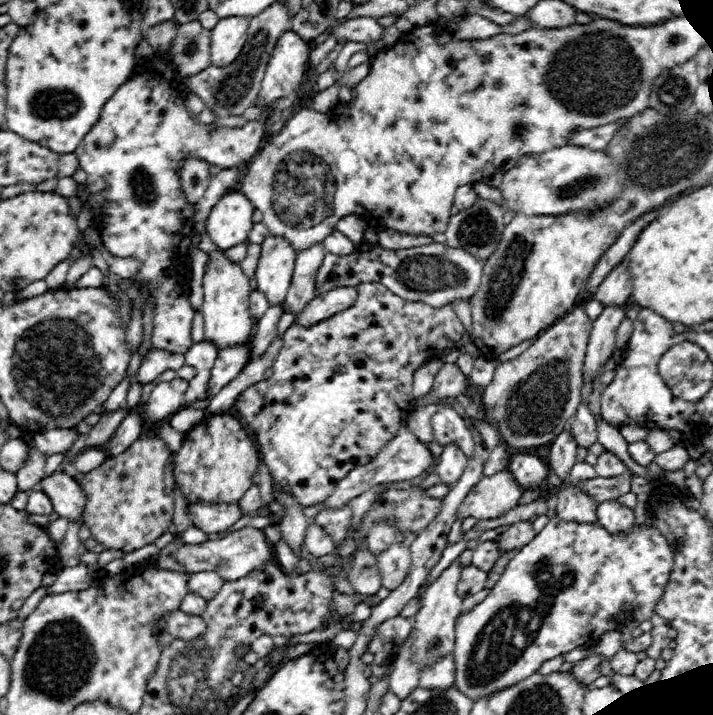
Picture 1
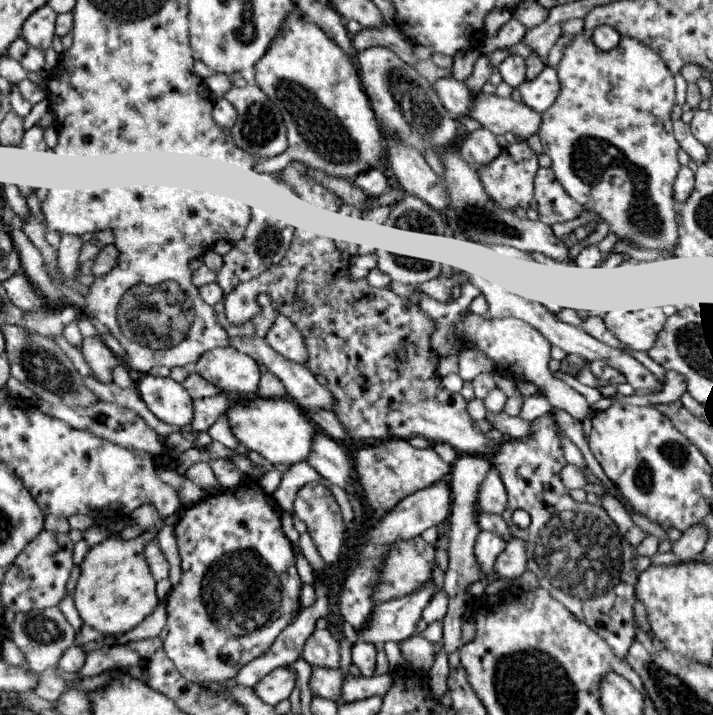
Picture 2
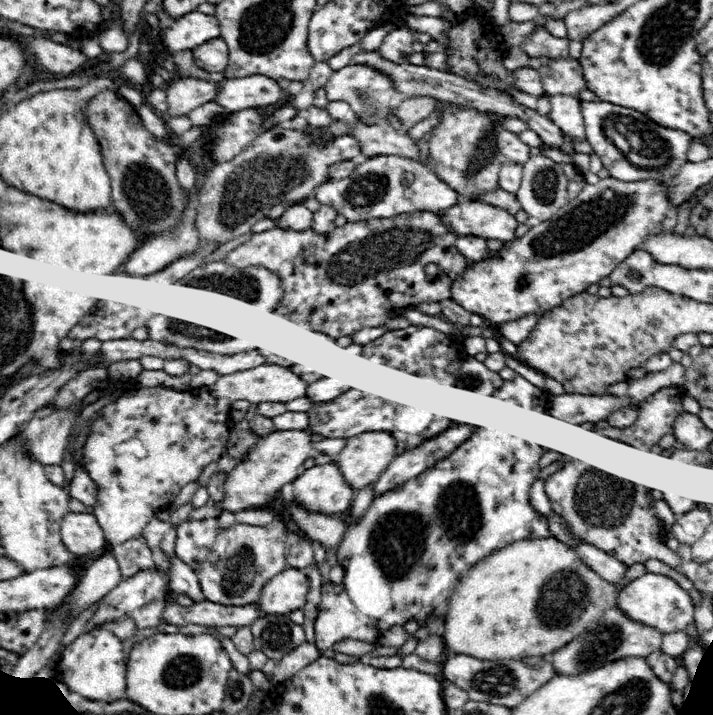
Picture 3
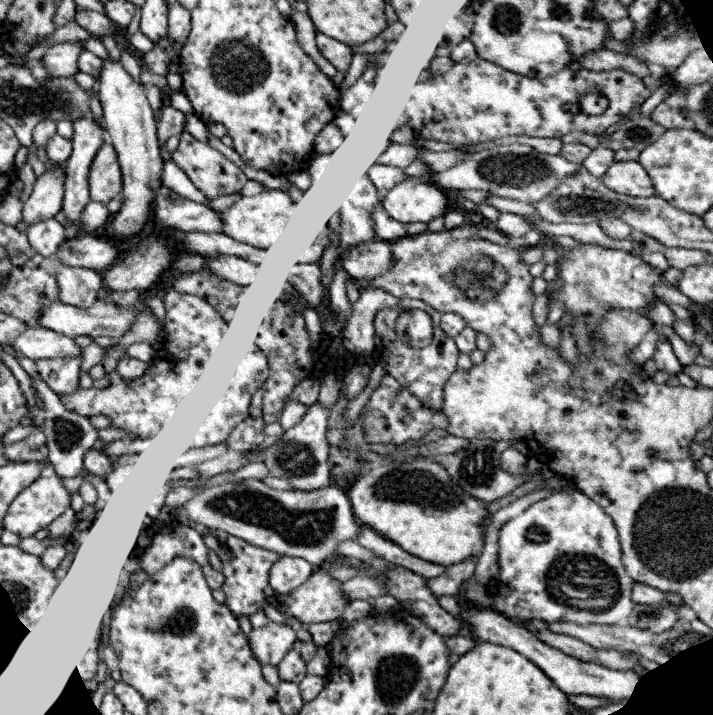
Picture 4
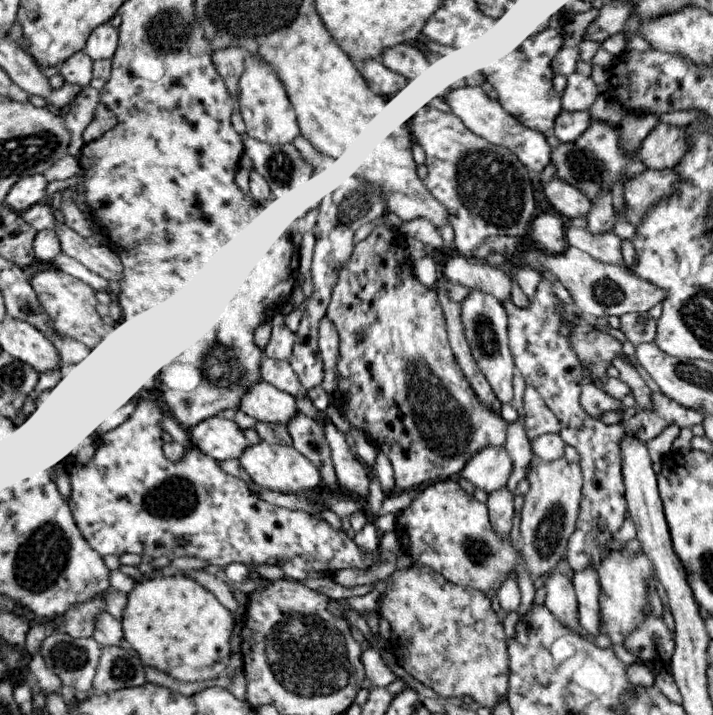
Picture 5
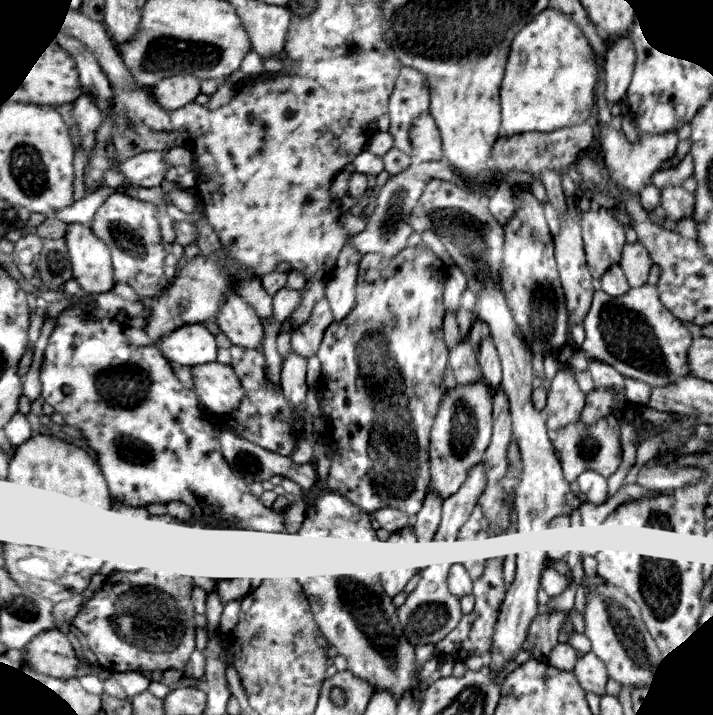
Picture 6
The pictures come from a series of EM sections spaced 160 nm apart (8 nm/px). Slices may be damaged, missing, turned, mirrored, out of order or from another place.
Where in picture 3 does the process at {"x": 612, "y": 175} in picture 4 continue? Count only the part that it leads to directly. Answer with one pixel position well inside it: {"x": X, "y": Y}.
{"x": 289, "y": 590}

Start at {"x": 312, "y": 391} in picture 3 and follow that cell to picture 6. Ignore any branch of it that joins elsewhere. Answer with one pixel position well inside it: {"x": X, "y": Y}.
{"x": 294, "y": 384}

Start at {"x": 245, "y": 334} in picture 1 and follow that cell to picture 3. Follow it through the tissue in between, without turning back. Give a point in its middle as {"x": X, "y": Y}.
{"x": 365, "y": 455}

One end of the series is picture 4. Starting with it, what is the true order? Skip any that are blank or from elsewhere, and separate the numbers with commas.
4, 2, 1, 5, 6, 3

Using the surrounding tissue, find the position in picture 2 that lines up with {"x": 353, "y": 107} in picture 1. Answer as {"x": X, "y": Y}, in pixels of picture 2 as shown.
{"x": 97, "y": 238}

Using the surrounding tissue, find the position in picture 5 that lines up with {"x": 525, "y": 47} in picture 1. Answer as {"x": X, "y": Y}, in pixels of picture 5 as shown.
{"x": 127, "y": 77}

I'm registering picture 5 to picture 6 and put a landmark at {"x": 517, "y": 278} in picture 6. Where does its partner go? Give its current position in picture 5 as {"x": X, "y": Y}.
{"x": 460, "y": 187}

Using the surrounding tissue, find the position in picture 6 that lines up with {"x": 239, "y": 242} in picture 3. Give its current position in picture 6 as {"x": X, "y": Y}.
{"x": 438, "y": 234}

